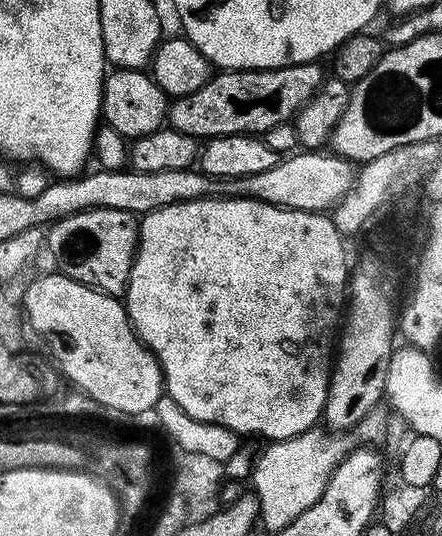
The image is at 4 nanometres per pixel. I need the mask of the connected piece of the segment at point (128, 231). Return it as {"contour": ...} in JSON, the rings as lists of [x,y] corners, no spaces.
{"contour":[[[99,207],[71,213],[69,217],[55,222],[46,233],[46,249],[52,252],[59,272],[83,285],[91,285],[113,295],[127,290],[128,276],[132,273],[139,243],[140,227],[133,214]]]}

